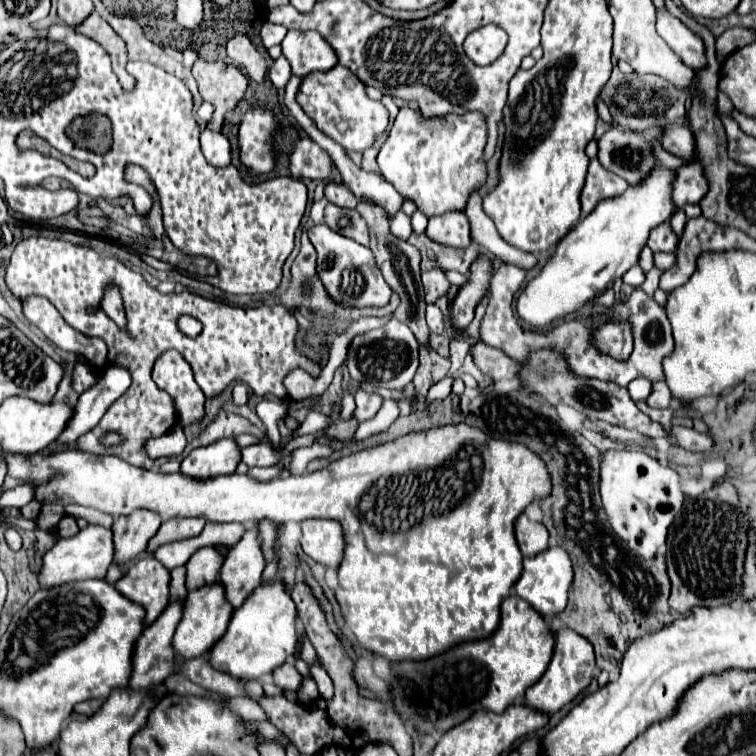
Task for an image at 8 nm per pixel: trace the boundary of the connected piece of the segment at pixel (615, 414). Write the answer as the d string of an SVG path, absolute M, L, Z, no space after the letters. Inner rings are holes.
M546 350L534 352L534 356L530 356L530 362L522 368L520 376L526 378L528 388L532 388L536 394L542 394L552 406L568 404L568 406L584 412L588 418L594 418L594 420L604 420L604 422L610 422L614 426L638 430L642 434L654 436L654 438L666 436L666 430L658 422L652 422L644 412L638 410L638 406L634 404L634 400L630 398L626 388L620 388L620 386L610 384L610 382L600 382L600 380L590 382L588 378L572 376L568 372L562 356L556 352L546 352Z

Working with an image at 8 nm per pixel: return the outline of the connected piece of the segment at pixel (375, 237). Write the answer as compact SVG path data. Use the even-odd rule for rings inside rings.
M358 200L356 210L362 212L362 218L368 222L370 250L376 256L376 264L378 264L382 276L392 286L392 290L400 294L402 302L396 308L396 312L392 314L392 318L408 324L408 328L414 332L414 336L420 342L428 342L430 330L428 330L426 320L424 320L426 302L424 302L424 292L422 292L422 282L420 282L420 260L422 260L422 256L420 256L418 248L412 248L410 242L400 240L390 232L390 216L386 216L386 212L382 212L382 208L378 208L378 204L366 204L366 200Z

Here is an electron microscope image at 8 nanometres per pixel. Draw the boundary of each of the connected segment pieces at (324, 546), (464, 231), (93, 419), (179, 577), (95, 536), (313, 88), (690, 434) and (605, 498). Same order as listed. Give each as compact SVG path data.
M304 520L302 550L326 568L338 570L344 556L344 532L334 520Z
M444 212L442 216L432 216L426 234L446 246L466 248L470 244L470 222L464 212Z
M118 366L106 368L100 374L98 384L94 388L86 390L78 398L78 404L74 406L72 418L68 420L68 424L66 424L64 432L60 434L60 438L56 440L56 444L68 446L78 436L92 430L100 422L100 418L104 416L108 406L114 400L118 400L126 392L128 386L130 386L130 374L124 368L118 368Z
M184 566L172 570L172 582L170 582L170 604L172 602L182 602L186 596L186 586L184 586Z
M88 524L72 538L60 538L46 554L38 572L40 588L56 588L62 584L86 580L86 578L104 578L108 566L112 564L112 530L100 524Z
M340 64L328 72L308 74L298 92L298 104L316 122L318 130L336 140L346 152L364 152L388 126L386 106L382 102L370 100L364 84Z
M674 426L672 434L674 434L674 440L678 442L678 446L682 446L688 452L708 452L708 450L714 448L714 440L708 432L700 434L694 428Z
M606 450L600 454L600 496L612 530L626 542L630 552L644 560L652 560L666 542L670 524L686 498L678 472L636 450Z

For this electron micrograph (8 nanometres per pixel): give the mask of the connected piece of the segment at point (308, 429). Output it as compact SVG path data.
M310 411L300 428L293 432L292 436L297 438L312 433L320 433L328 424L332 423L332 420L323 413Z

